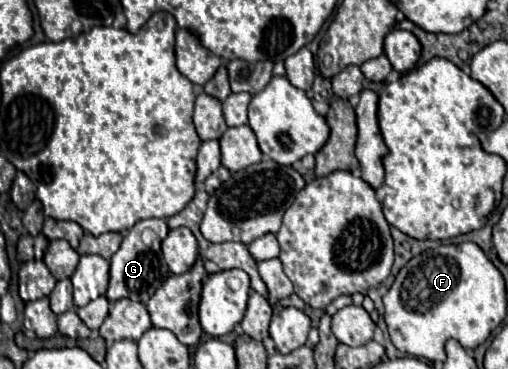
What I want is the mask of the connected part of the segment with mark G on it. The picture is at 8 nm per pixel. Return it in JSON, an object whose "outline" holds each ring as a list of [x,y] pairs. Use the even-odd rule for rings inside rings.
{"outline":[[[160,218],[138,220],[128,230],[128,234],[120,244],[120,250],[110,258],[110,286],[106,292],[106,298],[110,302],[116,302],[120,298],[130,298],[146,304],[148,298],[156,292],[156,288],[160,288],[160,284],[170,274],[160,250],[160,242],[166,234],[168,234],[168,224],[166,220],[160,220]]]}

